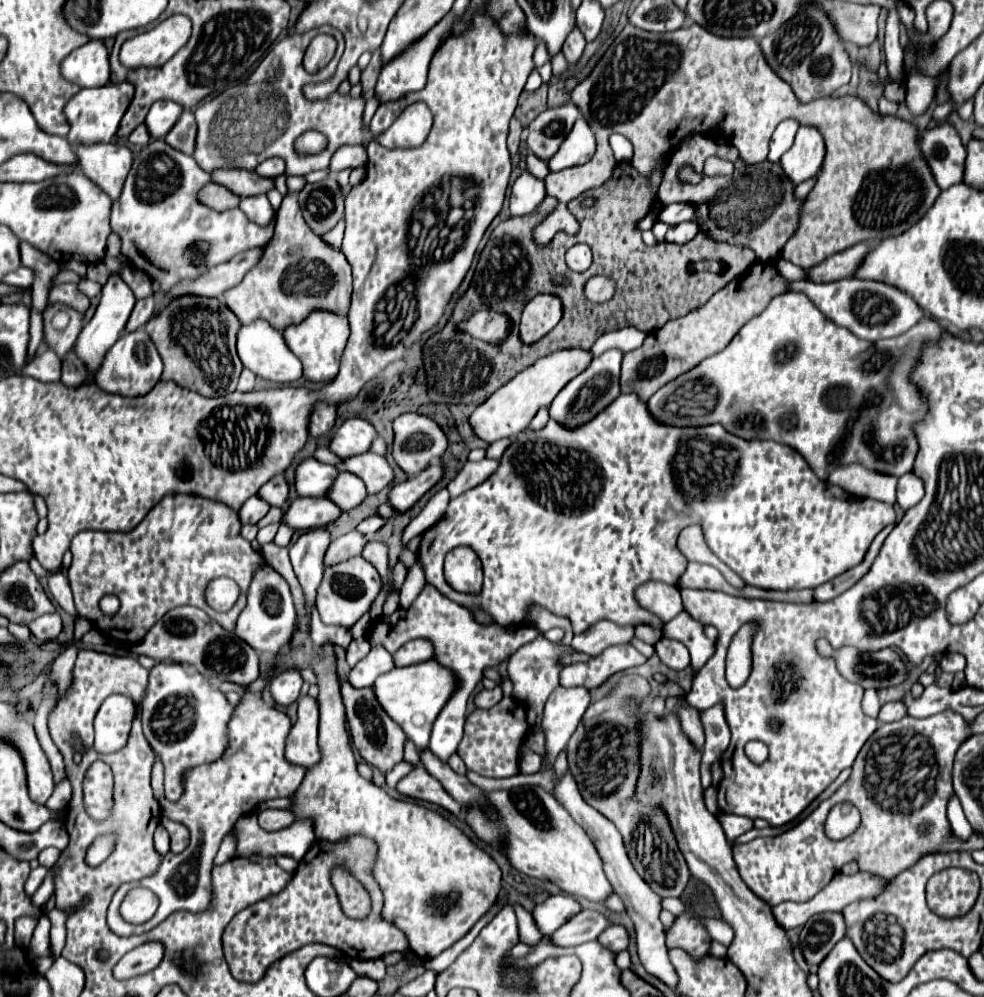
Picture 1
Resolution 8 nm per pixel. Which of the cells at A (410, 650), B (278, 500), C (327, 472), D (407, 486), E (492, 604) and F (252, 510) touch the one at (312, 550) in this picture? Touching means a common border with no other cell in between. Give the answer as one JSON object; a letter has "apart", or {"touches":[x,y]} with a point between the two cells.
{"A":"apart","B":"apart","C":"apart","D":"apart","E":"apart","F":"apart"}

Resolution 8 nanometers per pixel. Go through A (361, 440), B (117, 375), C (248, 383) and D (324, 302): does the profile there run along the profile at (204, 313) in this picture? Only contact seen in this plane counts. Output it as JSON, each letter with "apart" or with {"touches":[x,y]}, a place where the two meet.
{"A":"apart","B":{"touches":[156,350]},"C":{"touches":[238,378]},"D":{"touches":[230,310]}}

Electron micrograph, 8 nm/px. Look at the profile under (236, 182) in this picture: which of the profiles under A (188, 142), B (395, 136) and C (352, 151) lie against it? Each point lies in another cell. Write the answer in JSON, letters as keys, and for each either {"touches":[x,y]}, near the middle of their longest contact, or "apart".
{"A":"apart","B":{"touches":[233,167]},"C":"apart"}

